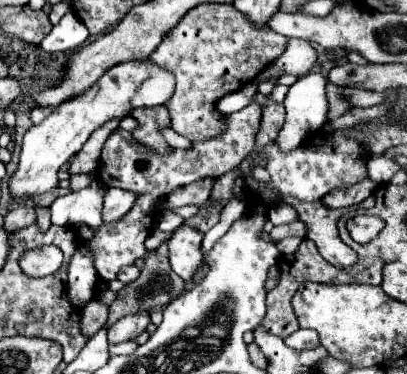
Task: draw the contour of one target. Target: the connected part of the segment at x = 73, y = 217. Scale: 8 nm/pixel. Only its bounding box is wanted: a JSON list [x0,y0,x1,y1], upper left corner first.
[50,171,106,227]

